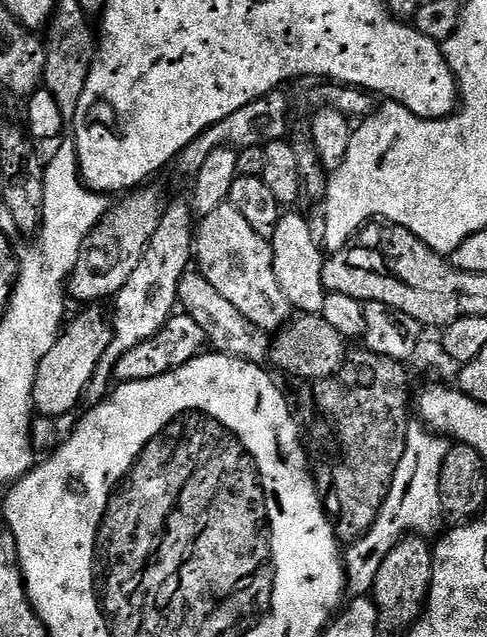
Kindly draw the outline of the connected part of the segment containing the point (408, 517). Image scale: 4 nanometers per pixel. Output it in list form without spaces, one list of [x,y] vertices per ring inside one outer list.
[[[421,423],[410,424],[404,455],[396,467],[396,475],[392,479],[390,490],[380,507],[378,517],[374,520],[374,526],[363,537],[345,546],[346,584],[354,597],[365,597],[373,590],[376,571],[380,571],[380,563],[388,559],[388,551],[395,549],[402,542],[403,537],[431,535],[430,533],[434,532],[437,534],[443,528],[441,527],[444,525],[444,518],[440,503],[440,467],[448,455],[451,442],[445,436],[435,433]]]

